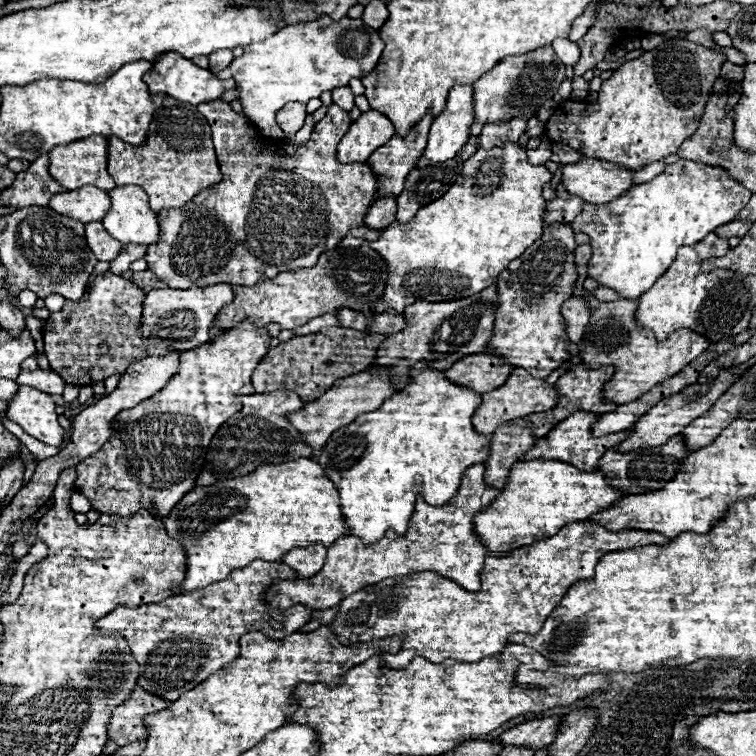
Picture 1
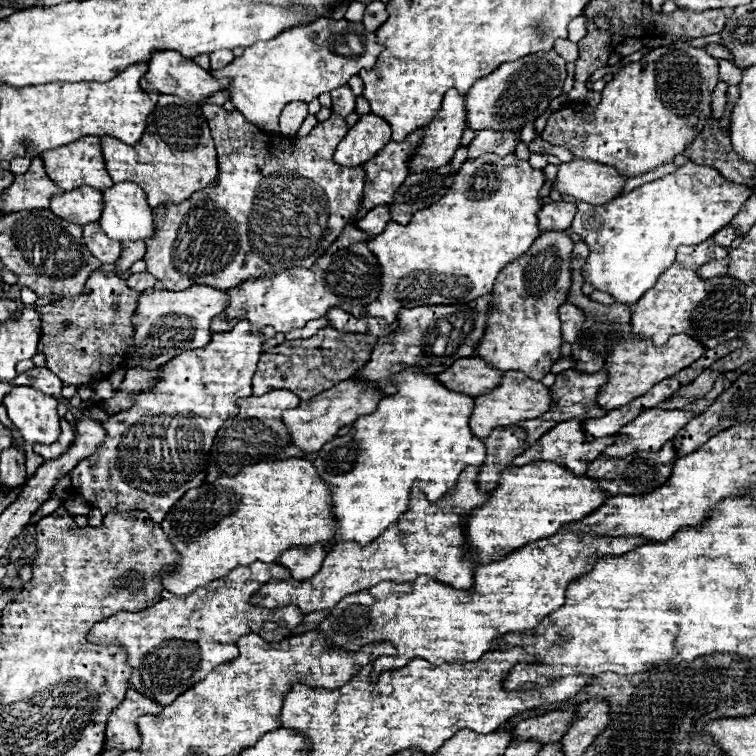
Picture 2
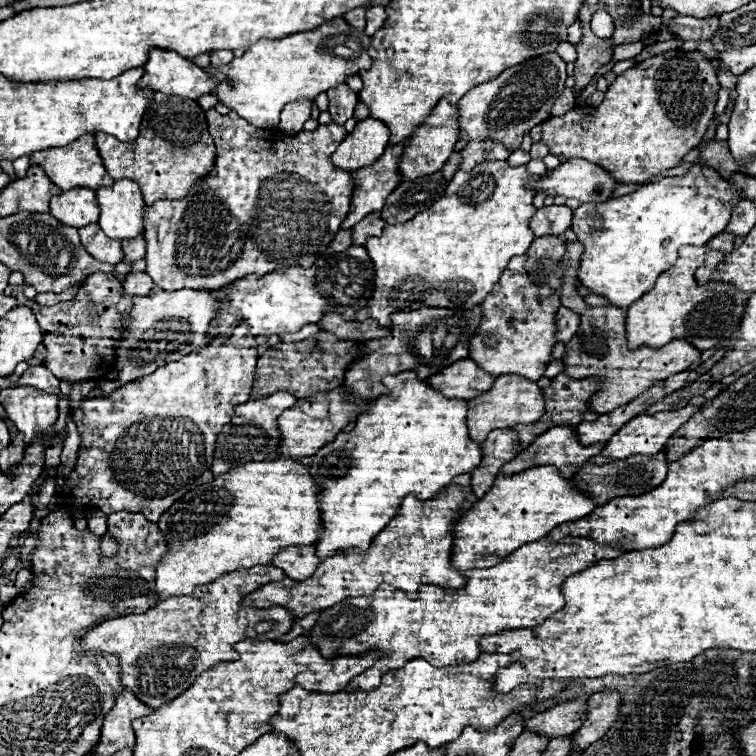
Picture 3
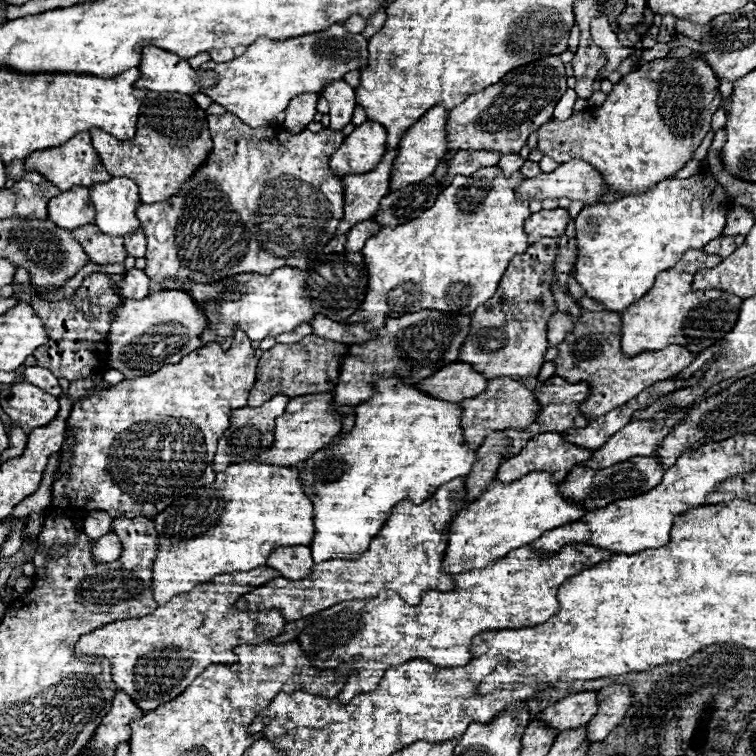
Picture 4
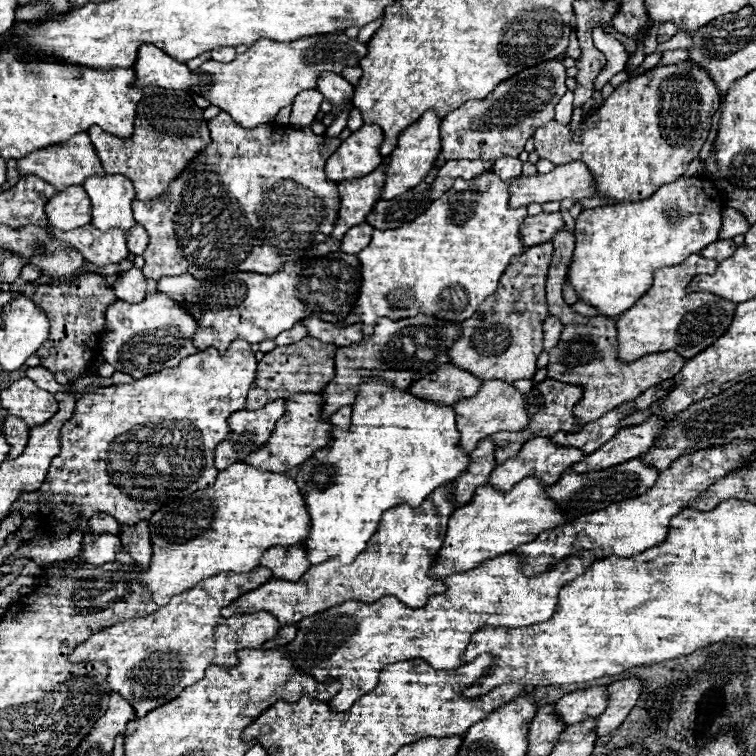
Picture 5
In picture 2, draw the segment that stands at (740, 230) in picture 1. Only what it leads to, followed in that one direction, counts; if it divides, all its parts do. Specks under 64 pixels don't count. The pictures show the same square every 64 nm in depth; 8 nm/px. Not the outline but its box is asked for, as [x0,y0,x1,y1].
[712,226,740,248]

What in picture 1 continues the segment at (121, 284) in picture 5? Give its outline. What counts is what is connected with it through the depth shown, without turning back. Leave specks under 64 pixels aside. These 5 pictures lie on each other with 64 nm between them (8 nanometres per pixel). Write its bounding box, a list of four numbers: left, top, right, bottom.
[132,270,158,288]

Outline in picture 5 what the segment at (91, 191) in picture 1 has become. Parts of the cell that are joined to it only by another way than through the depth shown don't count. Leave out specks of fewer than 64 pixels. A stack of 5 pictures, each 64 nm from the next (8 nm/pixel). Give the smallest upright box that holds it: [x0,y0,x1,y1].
[46,186,90,232]

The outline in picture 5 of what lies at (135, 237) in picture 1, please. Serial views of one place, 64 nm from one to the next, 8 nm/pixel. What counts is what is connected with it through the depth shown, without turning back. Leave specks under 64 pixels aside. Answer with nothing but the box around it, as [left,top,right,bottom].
[82,174,136,230]

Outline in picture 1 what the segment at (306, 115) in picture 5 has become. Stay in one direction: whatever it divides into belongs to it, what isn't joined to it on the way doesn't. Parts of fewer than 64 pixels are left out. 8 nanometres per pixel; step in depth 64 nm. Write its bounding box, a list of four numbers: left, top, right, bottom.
[276,104,306,136]

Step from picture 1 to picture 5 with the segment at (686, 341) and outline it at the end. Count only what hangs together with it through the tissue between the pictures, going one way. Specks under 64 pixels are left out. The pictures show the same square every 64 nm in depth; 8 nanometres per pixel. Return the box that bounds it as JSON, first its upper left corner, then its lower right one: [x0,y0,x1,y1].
[546,228,684,424]

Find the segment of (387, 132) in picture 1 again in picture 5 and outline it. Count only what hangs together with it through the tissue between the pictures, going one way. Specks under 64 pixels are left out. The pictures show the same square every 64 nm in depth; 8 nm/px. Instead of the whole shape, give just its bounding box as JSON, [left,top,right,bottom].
[326,124,382,182]

